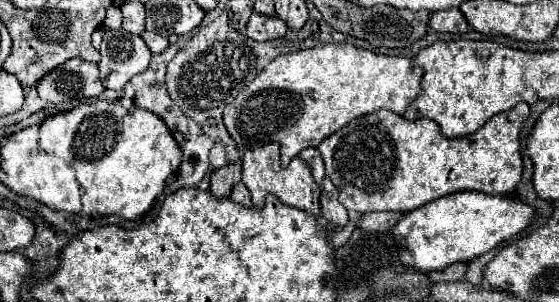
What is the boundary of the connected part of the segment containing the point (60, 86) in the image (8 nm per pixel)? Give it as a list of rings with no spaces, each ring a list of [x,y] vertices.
[[[72,58],[52,70],[44,80],[38,82],[38,94],[50,104],[60,104],[78,98],[96,98],[104,92],[94,62]]]

